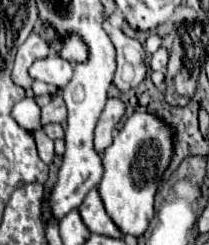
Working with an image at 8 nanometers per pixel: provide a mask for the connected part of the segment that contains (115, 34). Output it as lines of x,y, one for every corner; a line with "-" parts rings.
104,22
104,28
108,30
112,44
118,52
118,68
114,76
114,84
126,92
130,88
136,88
144,76
146,76
146,50
142,44
130,36
126,36
120,28
110,28
110,22

